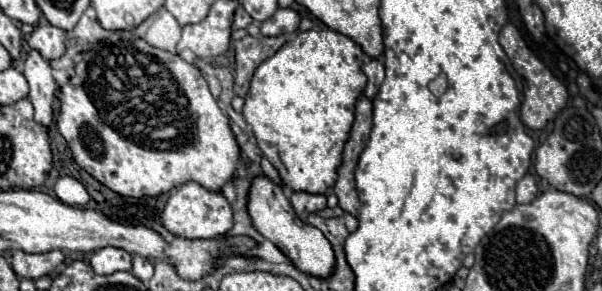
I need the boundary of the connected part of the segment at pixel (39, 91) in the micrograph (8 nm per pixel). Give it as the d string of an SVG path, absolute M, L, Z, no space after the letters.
M31 50L25 64L23 64L23 74L29 82L29 100L35 108L35 120L49 128L53 122L53 108L51 102L55 98L57 84L51 76L51 66L37 50Z

